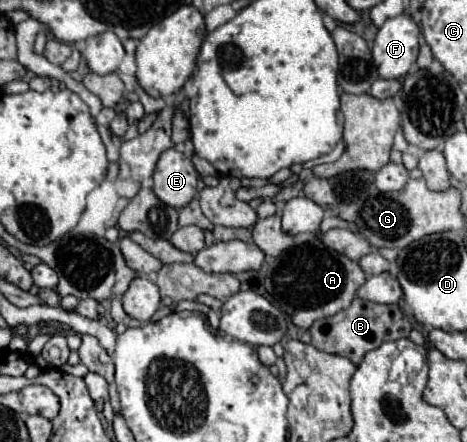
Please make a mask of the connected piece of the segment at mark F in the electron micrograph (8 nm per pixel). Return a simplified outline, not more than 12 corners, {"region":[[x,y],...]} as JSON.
{"region":[[389,18],[373,60],[385,80],[403,78],[419,54],[419,26]]}

